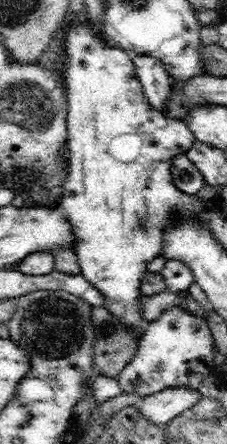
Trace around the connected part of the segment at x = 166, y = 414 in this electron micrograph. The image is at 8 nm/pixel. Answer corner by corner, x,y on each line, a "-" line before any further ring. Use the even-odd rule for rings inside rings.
175,387
143,397
137,404
137,409
145,415
145,419
155,423
157,427
165,428
175,416
195,406
201,397
197,389

